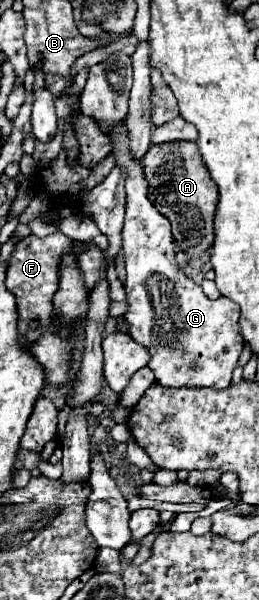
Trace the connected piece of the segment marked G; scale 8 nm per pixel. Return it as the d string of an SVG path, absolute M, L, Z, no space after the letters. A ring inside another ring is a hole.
M125 119L115 123L109 129L109 137L113 143L113 155L117 167L125 171L125 191L127 191L127 207L125 207L125 223L121 231L123 239L123 255L127 265L125 293L129 301L129 309L125 313L125 321L129 321L129 335L147 347L151 353L149 367L153 369L157 383L163 387L181 387L181 385L203 385L213 389L225 389L231 383L233 367L241 355L243 339L237 329L239 309L227 297L209 299L193 279L189 279L175 261L175 245L171 237L169 221L151 205L147 197L147 181L143 173L141 161L131 155L131 139ZM153 295L175 297L175 329L171 339L161 333L159 319L153 307Z

